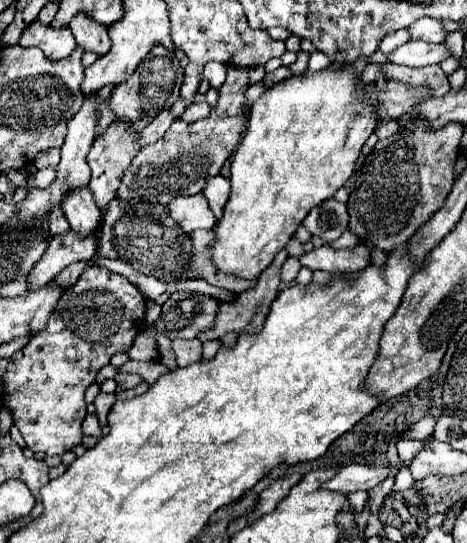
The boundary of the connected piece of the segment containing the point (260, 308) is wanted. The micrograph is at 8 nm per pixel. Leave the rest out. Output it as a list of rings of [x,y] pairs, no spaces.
[[[280,251],[276,257],[274,257],[274,261],[272,261],[272,265],[256,279],[256,287],[254,289],[250,289],[250,291],[246,291],[246,293],[242,293],[238,299],[236,299],[236,303],[222,303],[220,305],[220,309],[218,309],[218,313],[216,313],[216,319],[214,319],[214,325],[208,329],[208,331],[202,331],[202,333],[198,333],[196,337],[200,339],[200,341],[212,341],[212,339],[222,339],[226,333],[248,333],[248,335],[256,335],[262,327],[264,327],[264,319],[266,319],[266,315],[268,315],[268,311],[270,311],[270,305],[272,305],[272,301],[276,299],[276,295],[278,295],[278,289],[280,289],[280,267],[282,267],[282,263],[286,261],[286,257],[288,257],[288,253],[286,251]]]

